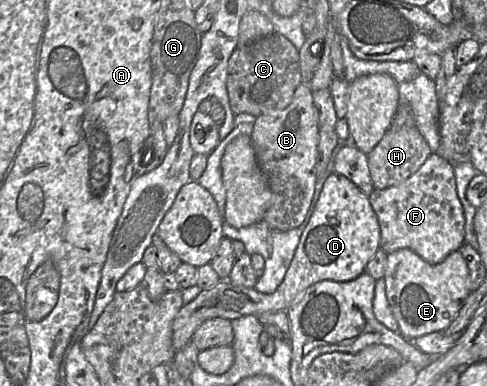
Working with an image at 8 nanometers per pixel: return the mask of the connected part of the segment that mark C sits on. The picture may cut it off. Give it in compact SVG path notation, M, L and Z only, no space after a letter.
M277 32L247 45L238 44L228 61L226 86L235 115L245 113L257 117L283 110L291 103L301 83L298 50Z

